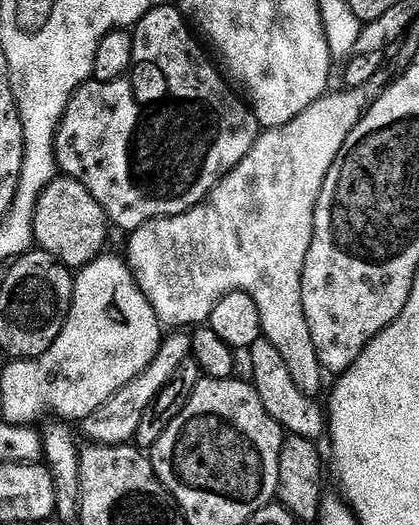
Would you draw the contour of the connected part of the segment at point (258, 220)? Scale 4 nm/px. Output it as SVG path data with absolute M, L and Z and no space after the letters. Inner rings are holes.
M327 92L317 98L311 106L304 108L304 112L300 112L300 116L296 116L296 120L271 130L263 129L248 156L244 156L238 167L196 207L197 213L230 214L230 218L158 218L133 231L124 251L141 297L152 304L163 327L194 328L205 323L218 301L234 290L243 290L252 296L252 300L256 300L256 308L260 308L263 335L274 345L276 352L280 352L284 364L288 364L288 372L292 372L296 388L308 396L318 396L321 392L324 371L304 316L302 273L312 244L314 213L324 180L364 113L363 107L358 107L354 99L357 97L345 93L332 94Z

